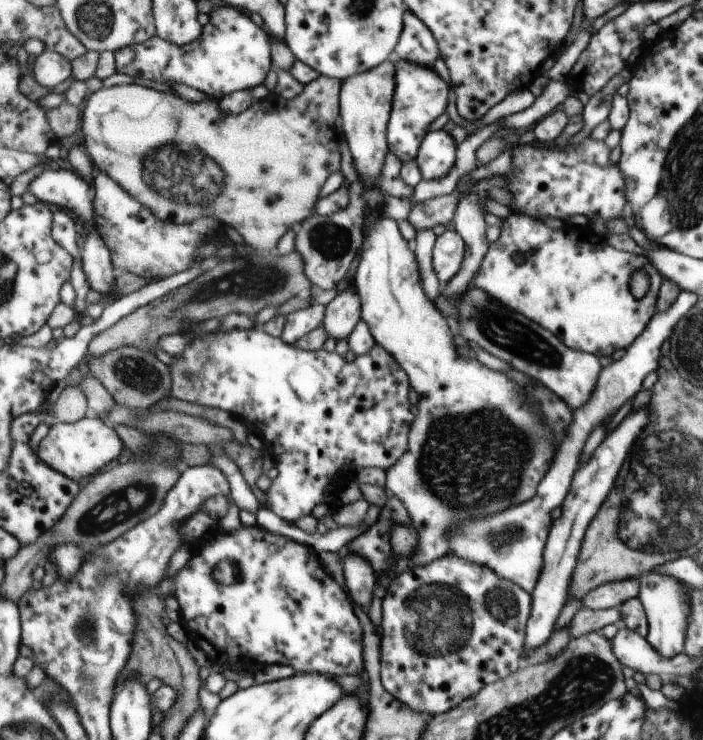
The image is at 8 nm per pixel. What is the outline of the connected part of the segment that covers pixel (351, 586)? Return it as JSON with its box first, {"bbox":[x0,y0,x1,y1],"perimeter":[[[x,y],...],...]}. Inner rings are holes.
{"bbox":[342,554,376,610],"perimeter":[[[347,554],[342,563],[344,588],[351,600],[363,610],[368,610],[372,590],[376,586],[376,576],[369,563],[361,556]]]}

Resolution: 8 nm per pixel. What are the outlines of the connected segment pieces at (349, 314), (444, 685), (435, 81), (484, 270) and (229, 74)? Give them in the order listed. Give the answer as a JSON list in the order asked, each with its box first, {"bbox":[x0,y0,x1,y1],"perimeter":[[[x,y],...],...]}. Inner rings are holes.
[{"bbox":[322,286,360,338],"perimeter":[[[340,286],[338,292],[326,306],[322,318],[322,329],[327,338],[347,338],[360,321],[360,300],[349,286]]]},{"bbox":[380,553,533,716],"perimeter":[[[447,553],[444,557],[432,560],[430,563],[421,565],[419,568],[413,567],[408,571],[399,573],[386,588],[382,599],[381,622],[380,622],[380,685],[393,698],[399,699],[405,706],[412,710],[427,716],[435,716],[439,713],[445,713],[449,709],[454,709],[466,698],[473,697],[482,686],[499,681],[508,674],[522,667],[521,656],[524,652],[525,628],[529,620],[530,608],[533,599],[522,587],[496,575],[490,567],[484,567]]]},{"bbox":[386,57,449,162],"perimeter":[[[392,57],[394,66],[394,85],[390,113],[386,124],[386,142],[394,157],[404,162],[414,159],[426,136],[427,126],[445,112],[449,86],[431,70],[419,63]]]},{"bbox":[472,213,663,358],"perimeter":[[[513,213],[500,229],[499,238],[488,244],[488,251],[481,261],[477,274],[474,274],[472,286],[482,290],[490,299],[494,299],[514,313],[523,315],[527,320],[551,331],[564,344],[576,351],[584,351],[598,358],[612,356],[619,349],[627,349],[646,328],[656,313],[655,296],[663,284],[662,275],[641,255],[626,253],[614,248],[606,237],[598,235],[585,224],[580,229],[566,225],[560,229],[551,229],[539,219]],[[514,254],[523,255],[523,264],[513,261]],[[643,269],[649,278],[647,294],[635,300],[629,294],[629,278],[633,270]]]},{"bbox":[115,5,272,101],"perimeter":[[[215,5],[208,15],[208,23],[204,25],[200,37],[189,44],[169,44],[157,34],[147,42],[125,47],[115,53],[117,72],[162,81],[169,86],[183,83],[219,101],[232,92],[250,90],[262,84],[272,65],[269,34],[231,5]]]}]

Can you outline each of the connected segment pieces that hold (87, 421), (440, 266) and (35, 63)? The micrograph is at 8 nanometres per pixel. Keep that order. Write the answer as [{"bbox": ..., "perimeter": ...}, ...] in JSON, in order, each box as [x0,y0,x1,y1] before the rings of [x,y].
[{"bbox":[38,416,123,480],"perimeter":[[[87,416],[74,423],[56,423],[38,446],[38,455],[55,470],[75,480],[97,474],[103,466],[123,454],[123,440],[110,423],[95,416]]]},{"bbox":[432,231,464,288],"perimeter":[[[455,231],[436,235],[432,248],[432,267],[441,288],[459,270],[464,257],[464,242]]]},{"bbox":[31,49,73,88],"perimeter":[[[60,49],[44,50],[31,60],[34,78],[47,88],[55,88],[73,77],[72,62],[66,59]]]}]

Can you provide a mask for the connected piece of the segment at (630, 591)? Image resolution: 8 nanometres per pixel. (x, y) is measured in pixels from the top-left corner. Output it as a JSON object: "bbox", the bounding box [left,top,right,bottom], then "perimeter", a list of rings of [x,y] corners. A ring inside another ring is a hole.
{"bbox":[582,578,638,611],"perimeter":[[[638,578],[603,583],[582,598],[582,606],[592,611],[602,611],[619,607],[623,601],[638,593]]]}

